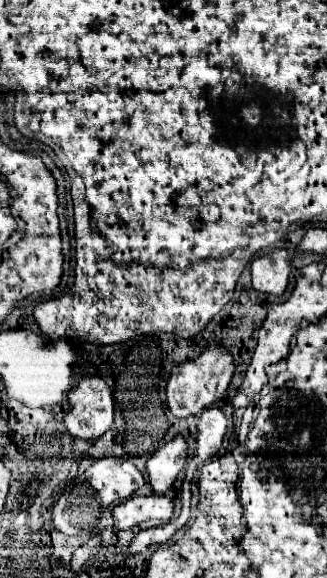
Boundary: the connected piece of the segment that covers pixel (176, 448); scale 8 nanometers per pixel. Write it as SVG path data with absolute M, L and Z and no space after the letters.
M179 435L147 459L147 477L155 495L165 495L187 461L187 441Z

